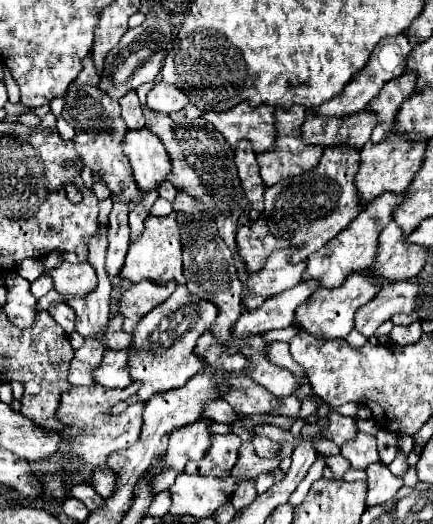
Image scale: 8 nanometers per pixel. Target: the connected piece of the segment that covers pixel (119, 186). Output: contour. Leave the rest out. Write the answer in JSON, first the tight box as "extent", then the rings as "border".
{"extent":[61,86,143,206],"border":[[[71,86],[65,96],[61,118],[75,128],[73,144],[81,164],[107,184],[111,196],[117,196],[127,206],[137,204],[143,198],[143,190],[139,190],[135,180],[131,180],[131,164],[123,156],[123,136],[129,132],[129,128],[123,124],[119,104],[97,86]]]}

